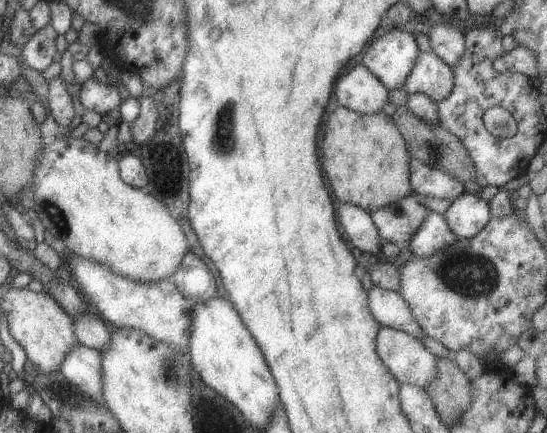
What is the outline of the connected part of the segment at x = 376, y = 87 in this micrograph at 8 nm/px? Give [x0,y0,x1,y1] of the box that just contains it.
[333,64,389,114]

